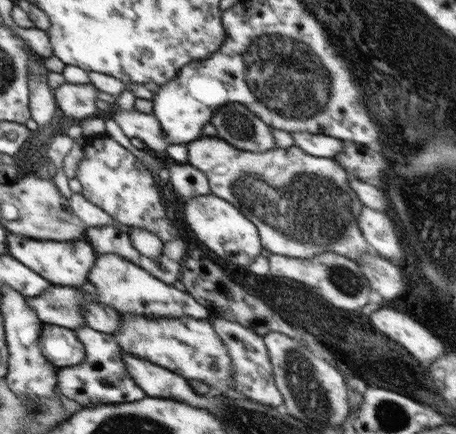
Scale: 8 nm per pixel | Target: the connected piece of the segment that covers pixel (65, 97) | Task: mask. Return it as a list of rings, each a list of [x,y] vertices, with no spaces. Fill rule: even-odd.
[[[63,83],[54,91],[54,98],[63,115],[71,118],[89,118],[99,110],[95,105],[99,90],[87,85]]]

